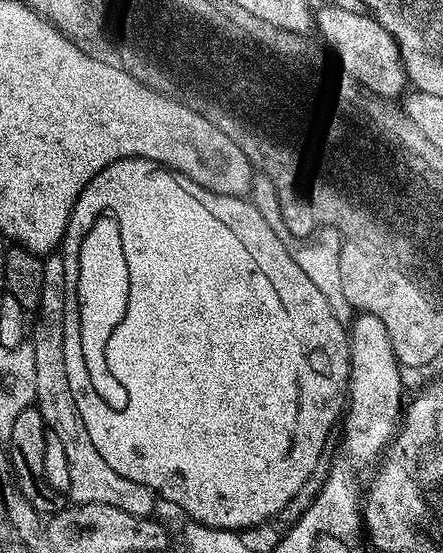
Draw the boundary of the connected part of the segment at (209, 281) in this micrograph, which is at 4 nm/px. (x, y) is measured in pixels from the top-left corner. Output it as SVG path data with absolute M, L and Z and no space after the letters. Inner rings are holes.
M136 156L130 160L115 162L111 166L107 166L99 174L95 174L95 178L91 178L91 182L79 194L79 198L71 210L71 218L67 222L65 239L59 245L60 255L65 258L65 288L73 288L73 296L65 296L65 341L63 342L63 354L67 362L67 382L71 382L71 398L75 398L75 406L79 407L81 405L81 352L87 354L87 362L89 362L89 370L91 370L95 386L99 388L99 392L105 398L109 398L109 402L115 408L125 406L127 394L125 394L125 388L121 384L129 384L129 408L121 408L121 416L113 416L111 414L107 418L86 418L85 426L87 434L91 436L91 442L95 445L95 450L99 450L99 455L106 460L107 466L116 468L119 474L131 478L131 482L139 482L143 486L147 486L154 494L158 494L160 497L162 495L177 508L189 508L188 519L190 521L206 524L212 528L227 528L230 530L249 530L265 520L272 519L302 489L303 482L311 477L311 472L315 470L315 466L321 456L326 455L327 449L325 449L325 443L329 440L329 427L336 420L338 423L342 419L343 409L347 404L346 389L349 386L349 333L346 325L340 324L335 315L331 314L331 308L324 298L322 291L307 278L306 274L303 274L303 270L296 264L291 252L283 248L283 239L279 232L277 236L276 230L269 225L268 218L255 205L248 204L247 201L248 199L240 196L215 194L211 190L191 182L185 176L180 176L177 172L171 171L170 168L165 168L153 160L144 160ZM115 376L121 376L121 384L115 380Z

